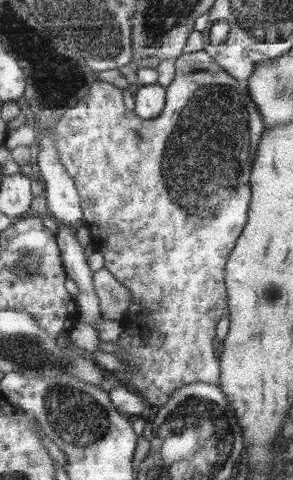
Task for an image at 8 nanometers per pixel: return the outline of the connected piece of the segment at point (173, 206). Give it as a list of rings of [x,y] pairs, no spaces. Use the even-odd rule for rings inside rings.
[[[202,50],[196,53],[184,53],[178,58],[176,61],[177,77],[167,89],[166,107],[162,115],[155,120],[142,119],[135,110],[127,111],[124,109],[121,103],[121,89],[112,83],[98,80],[91,87],[89,94],[76,107],[69,109],[53,126],[56,132],[58,153],[60,153],[69,174],[76,180],[82,203],[84,203],[85,224],[94,235],[94,237],[91,235],[91,241],[94,239],[92,246],[106,257],[104,267],[116,277],[116,280],[130,290],[131,297],[133,297],[127,315],[121,321],[123,331],[115,341],[125,351],[125,355],[116,357],[124,365],[127,365],[129,370],[125,374],[114,373],[114,375],[118,380],[130,383],[150,404],[158,406],[160,409],[166,407],[172,399],[172,395],[175,395],[175,392],[185,385],[194,382],[210,382],[221,385],[221,360],[214,353],[214,339],[218,335],[218,331],[216,331],[218,321],[222,317],[229,316],[230,313],[226,263],[228,263],[228,257],[230,257],[232,249],[236,247],[244,228],[248,225],[251,199],[253,198],[251,186],[253,167],[255,167],[255,161],[259,155],[262,137],[267,129],[262,112],[251,98],[246,83],[240,82],[230,73],[226,73],[222,69],[222,65],[216,63],[216,59],[208,54],[207,51]]]

